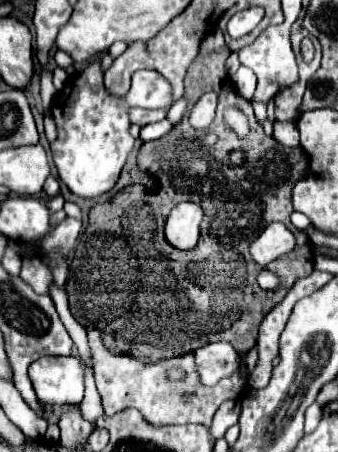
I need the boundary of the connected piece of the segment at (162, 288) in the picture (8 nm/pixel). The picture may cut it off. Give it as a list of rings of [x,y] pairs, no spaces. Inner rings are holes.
[[[214,29],[210,35],[206,35],[206,39],[200,45],[198,55],[200,57],[196,57],[196,75],[194,75],[194,63],[192,63],[184,79],[186,91],[190,95],[188,111],[200,99],[202,93],[216,91],[218,111],[216,111],[214,125],[208,131],[218,133],[220,129],[220,141],[212,149],[204,149],[184,139],[184,137],[196,135],[196,131],[188,123],[188,111],[186,111],[184,119],[178,125],[174,125],[174,129],[166,137],[144,143],[138,151],[138,165],[144,173],[152,177],[150,187],[142,183],[128,185],[112,201],[94,205],[90,209],[90,221],[76,247],[76,253],[70,263],[72,275],[66,281],[68,303],[70,303],[70,311],[76,317],[76,321],[82,323],[84,327],[98,327],[104,333],[102,339],[110,351],[136,355],[146,361],[186,355],[210,341],[228,341],[234,345],[238,353],[252,349],[258,337],[258,327],[262,319],[266,317],[266,313],[284,299],[284,295],[290,291],[294,281],[310,275],[314,269],[314,251],[312,251],[312,243],[308,235],[304,235],[304,231],[300,229],[292,229],[292,223],[290,223],[290,215],[294,211],[292,187],[302,177],[306,177],[306,169],[308,169],[306,153],[302,149],[282,147],[282,143],[274,141],[274,137],[268,137],[262,125],[254,117],[252,103],[240,97],[232,89],[230,83],[220,79],[220,71],[224,73],[222,63],[230,55],[230,49],[226,47],[224,35],[220,29]],[[234,105],[248,117],[248,123],[250,123],[250,135],[242,141],[234,135],[230,127],[224,125],[224,109],[234,107]],[[232,149],[242,149],[246,157],[242,165],[230,165]],[[182,201],[194,201],[204,209],[202,235],[200,235],[198,247],[190,251],[174,249],[164,237],[166,215],[170,213],[172,207],[176,207]],[[272,221],[284,223],[294,233],[296,247],[290,255],[278,257],[276,261],[266,265],[268,271],[274,271],[276,275],[282,277],[282,287],[278,287],[276,291],[264,291],[256,283],[256,277],[262,271],[262,267],[250,257],[248,249],[250,249],[250,243]]]

